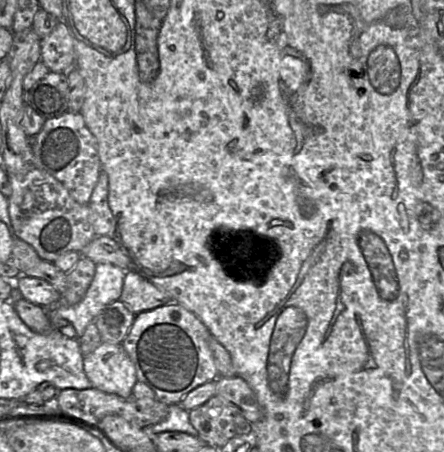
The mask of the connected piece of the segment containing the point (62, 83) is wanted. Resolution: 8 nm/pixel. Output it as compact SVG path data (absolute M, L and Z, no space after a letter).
M49 71L29 90L28 103L45 120L68 111L67 74Z

